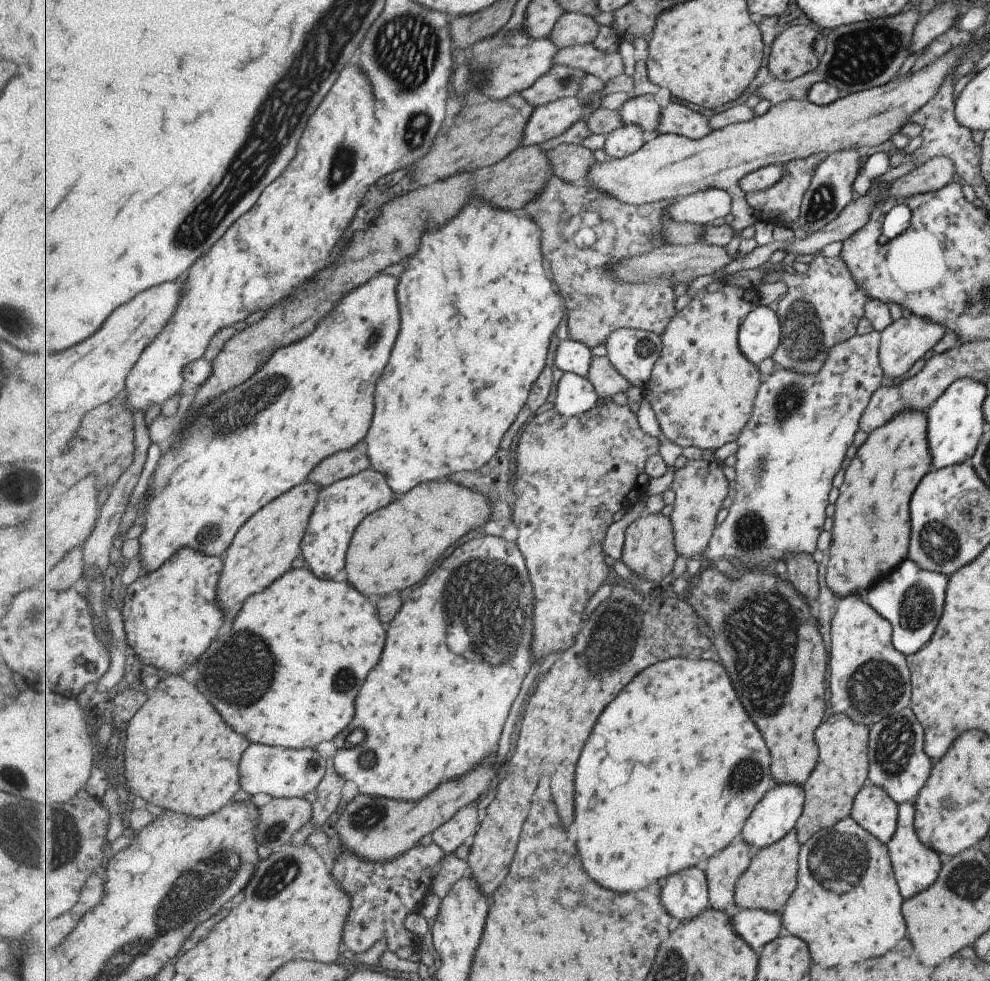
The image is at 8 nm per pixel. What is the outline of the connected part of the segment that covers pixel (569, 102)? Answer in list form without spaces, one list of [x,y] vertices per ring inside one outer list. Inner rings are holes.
[[[593,93],[586,98],[565,97],[545,106],[535,107],[535,112],[527,122],[521,147],[543,144],[565,134],[573,124],[585,120],[589,106],[593,108],[604,96],[605,94]]]

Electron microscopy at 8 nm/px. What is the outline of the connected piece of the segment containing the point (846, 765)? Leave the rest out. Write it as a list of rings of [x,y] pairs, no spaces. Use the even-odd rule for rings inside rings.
[[[831,716],[819,727],[818,760],[819,770],[810,774],[811,782],[805,782],[805,805],[802,818],[796,826],[799,843],[808,842],[811,836],[822,829],[831,829],[843,818],[849,817],[853,810],[854,798],[867,783],[868,776],[868,730],[869,728],[853,724],[847,716]]]

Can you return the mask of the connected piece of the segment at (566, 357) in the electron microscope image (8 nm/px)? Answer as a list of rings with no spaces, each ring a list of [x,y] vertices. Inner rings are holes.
[[[572,338],[562,341],[556,354],[556,367],[564,373],[587,377],[594,360],[591,350],[585,344]]]

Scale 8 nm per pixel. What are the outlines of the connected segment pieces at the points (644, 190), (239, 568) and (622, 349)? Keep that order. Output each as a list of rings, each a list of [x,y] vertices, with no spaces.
[[[971,45],[959,46],[947,52],[945,56],[937,58],[929,66],[921,68],[919,72],[897,76],[895,80],[886,82],[883,86],[862,90],[861,92],[849,93],[839,98],[839,101],[831,102],[831,105],[818,106],[808,101],[789,100],[771,108],[759,117],[747,122],[730,124],[721,130],[698,137],[690,137],[675,133],[665,133],[649,137],[646,143],[637,152],[622,159],[608,157],[602,162],[595,162],[589,170],[587,184],[599,190],[607,191],[622,202],[633,205],[645,205],[664,199],[677,201],[680,198],[693,195],[702,190],[718,188],[726,190],[732,197],[734,223],[731,226],[736,231],[737,237],[748,226],[754,226],[757,218],[751,206],[746,200],[746,192],[741,188],[742,178],[750,172],[765,168],[770,165],[783,165],[797,159],[811,157],[812,155],[835,153],[846,149],[855,149],[859,146],[873,148],[890,140],[891,136],[900,132],[901,128],[910,121],[910,117],[919,108],[922,108],[939,86],[943,84],[945,76],[951,68],[955,68],[971,50]]]
[[[305,482],[305,484],[299,484],[293,490],[289,490],[287,494],[283,494],[283,496],[279,496],[275,501],[267,504],[239,530],[233,545],[223,559],[224,568],[218,588],[219,604],[225,610],[225,616],[227,616],[225,624],[227,626],[231,626],[235,622],[242,606],[246,604],[250,597],[253,597],[254,594],[261,594],[275,580],[282,578],[293,566],[295,558],[302,555],[302,541],[306,537],[310,519],[318,506],[320,492],[321,488],[318,483]]]
[[[618,329],[611,334],[606,350],[613,367],[627,381],[645,388],[662,358],[664,343],[661,336],[645,330]]]

